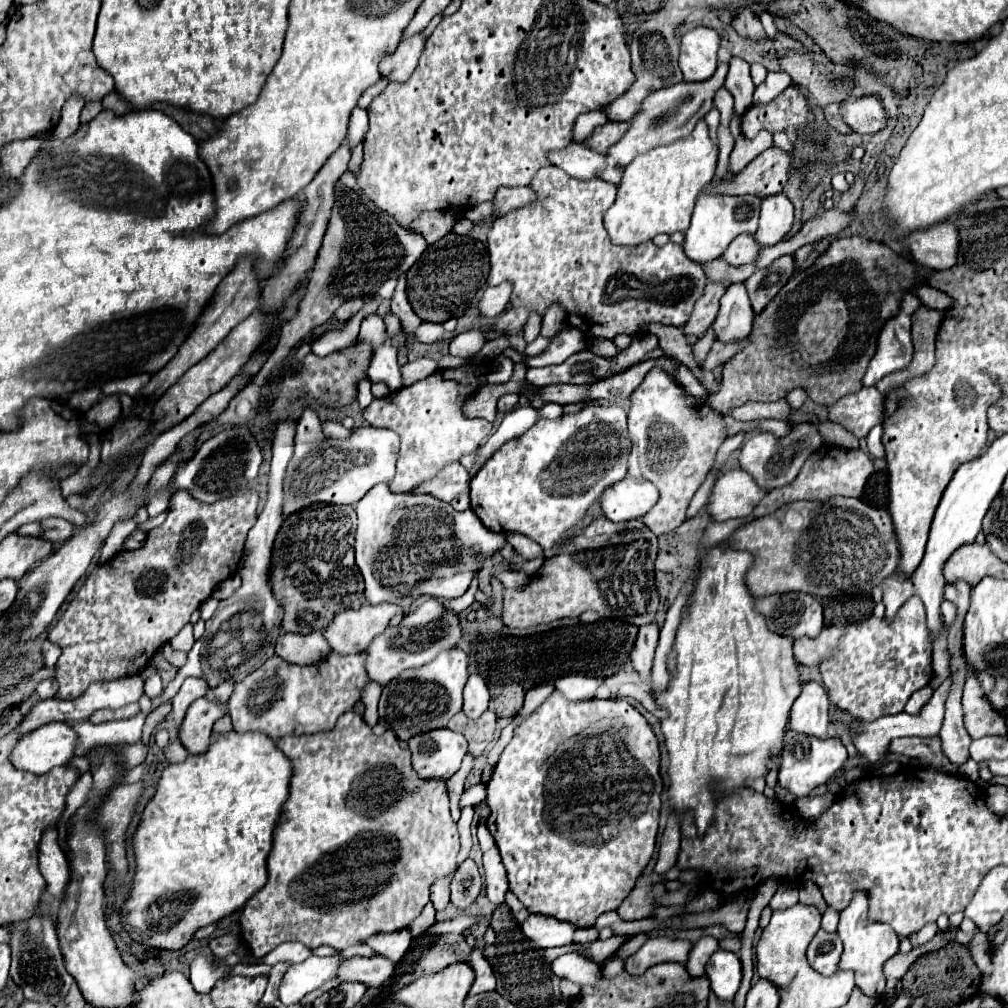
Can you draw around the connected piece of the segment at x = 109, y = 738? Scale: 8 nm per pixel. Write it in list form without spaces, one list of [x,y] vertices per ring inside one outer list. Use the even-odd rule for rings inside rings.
[[[138,713],[136,717],[124,721],[108,721],[104,725],[92,725],[90,721],[74,723],[74,729],[80,739],[76,755],[86,755],[92,749],[108,745],[138,743],[142,739],[142,727],[144,727],[144,713]]]

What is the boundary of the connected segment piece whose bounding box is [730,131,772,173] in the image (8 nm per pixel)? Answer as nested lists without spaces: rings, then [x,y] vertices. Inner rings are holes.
[[[760,131],[754,139],[746,139],[741,135],[736,139],[734,151],[730,154],[730,171],[740,173],[752,159],[756,159],[770,145],[772,145],[772,135],[768,131]]]

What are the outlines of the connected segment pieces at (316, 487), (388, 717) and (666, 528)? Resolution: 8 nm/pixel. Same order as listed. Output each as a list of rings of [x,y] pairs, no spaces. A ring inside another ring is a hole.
[[[302,409],[296,427],[294,457],[284,477],[284,515],[296,513],[312,503],[356,505],[374,485],[390,483],[396,471],[400,437],[388,429],[358,427],[344,439],[326,439],[314,409]]]
[[[460,647],[440,653],[434,661],[420,669],[404,671],[398,679],[388,683],[380,695],[380,719],[398,739],[408,741],[414,735],[446,727],[448,721],[462,709],[462,689],[468,679],[468,657]]]
[[[652,369],[646,375],[642,385],[632,393],[630,403],[628,435],[632,451],[628,473],[632,477],[646,477],[660,491],[658,503],[642,517],[642,521],[656,535],[670,533],[686,519],[686,509],[696,489],[714,465],[716,451],[726,439],[726,425],[722,415],[716,415],[704,399],[686,395],[662,369]]]

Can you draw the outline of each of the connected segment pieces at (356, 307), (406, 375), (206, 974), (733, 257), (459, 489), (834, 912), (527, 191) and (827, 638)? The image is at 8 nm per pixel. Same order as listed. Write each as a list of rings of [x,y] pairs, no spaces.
[[[352,299],[348,303],[344,303],[342,307],[338,307],[338,311],[334,313],[334,317],[340,321],[340,323],[346,323],[352,315],[356,315],[360,309],[362,309],[364,301],[362,299]]]
[[[416,357],[414,361],[408,361],[406,365],[402,365],[402,379],[404,379],[404,385],[412,385],[432,373],[436,373],[438,369],[438,363],[434,359],[428,359],[428,357]]]
[[[198,955],[190,965],[190,983],[198,993],[208,993],[218,979],[222,979],[230,971],[228,965],[218,963],[216,959],[206,959]]]
[[[738,235],[722,257],[728,263],[732,263],[734,267],[738,267],[738,265],[744,265],[744,263],[752,263],[758,257],[760,249],[762,247],[756,245],[754,235]]]
[[[452,463],[452,465],[446,465],[440,475],[436,475],[434,479],[430,481],[424,481],[420,483],[418,487],[414,487],[412,491],[418,491],[418,493],[430,493],[442,501],[454,501],[460,493],[468,493],[470,489],[470,477],[468,477],[468,471],[460,465],[460,463]]]
[[[826,907],[824,915],[822,915],[822,929],[826,929],[826,931],[836,931],[838,917],[840,917],[840,911],[838,911],[838,909]]]
[[[500,187],[494,197],[494,215],[502,217],[516,207],[536,201],[536,193],[530,187]]]
[[[824,627],[816,639],[800,637],[794,639],[794,657],[802,665],[820,667],[822,659],[832,657],[838,651],[842,631],[838,627]]]

